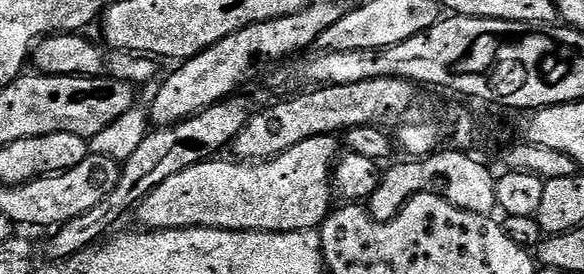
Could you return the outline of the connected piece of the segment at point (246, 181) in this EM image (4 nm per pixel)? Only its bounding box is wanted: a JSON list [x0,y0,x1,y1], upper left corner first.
[137,136,341,233]

